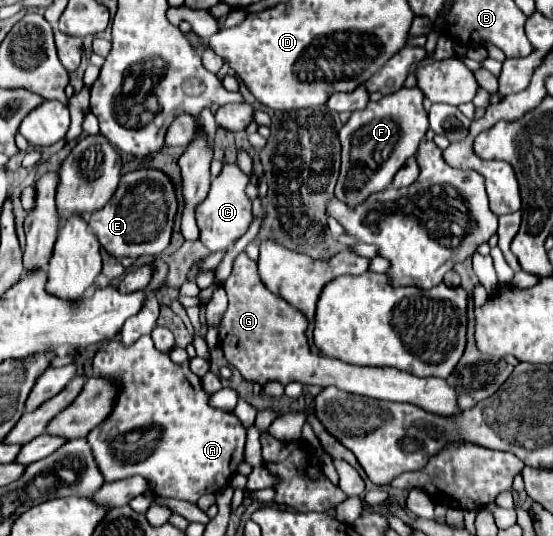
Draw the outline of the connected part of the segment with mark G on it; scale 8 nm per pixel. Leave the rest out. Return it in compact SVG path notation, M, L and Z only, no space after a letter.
M245 252L235 258L233 272L225 282L225 292L229 298L229 308L221 318L219 346L223 348L227 362L235 366L245 380L255 380L259 384L279 380L281 384L301 382L321 388L335 386L343 392L367 398L409 402L443 416L457 412L457 394L443 378L419 378L397 368L353 366L335 358L313 354L305 338L305 330L309 326L307 316L263 284L257 272L257 262L253 262Z

